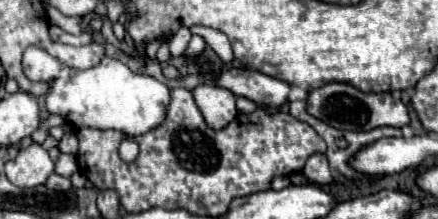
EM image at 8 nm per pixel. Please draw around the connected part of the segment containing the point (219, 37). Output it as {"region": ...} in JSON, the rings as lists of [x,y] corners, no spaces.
{"region":[[[205,26],[201,27],[205,28],[203,29],[202,34],[195,34],[202,36],[206,43],[216,52],[225,64],[233,61],[234,55],[228,37],[218,30]]]}

